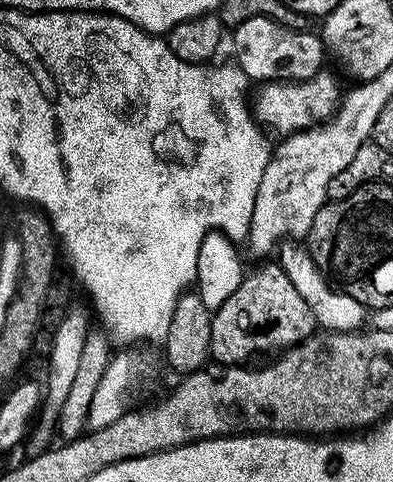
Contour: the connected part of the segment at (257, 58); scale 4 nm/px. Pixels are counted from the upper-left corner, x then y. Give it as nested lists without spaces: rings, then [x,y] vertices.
[[[252,17],[244,25],[233,28],[234,55],[237,67],[251,81],[268,83],[300,83],[311,79],[323,70],[324,46],[321,38],[313,30],[297,31],[288,29],[268,17]]]

